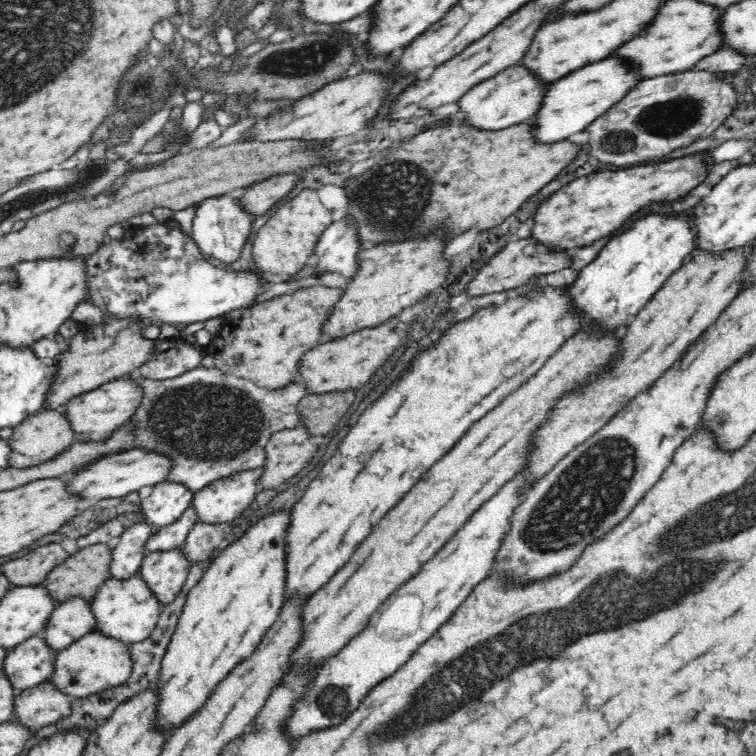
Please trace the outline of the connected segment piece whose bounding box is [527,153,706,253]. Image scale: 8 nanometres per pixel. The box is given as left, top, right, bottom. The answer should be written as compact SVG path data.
M701 154L655 165L635 164L612 171L598 171L575 178L539 204L532 214L533 224L527 237L555 253L587 247L608 234L615 235L636 212L640 212L640 208L648 208L654 202L678 200L696 188L706 178L706 163L700 159Z

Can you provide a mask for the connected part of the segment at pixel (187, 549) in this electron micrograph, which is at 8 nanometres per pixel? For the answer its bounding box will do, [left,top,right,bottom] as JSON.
[180,521,234,564]

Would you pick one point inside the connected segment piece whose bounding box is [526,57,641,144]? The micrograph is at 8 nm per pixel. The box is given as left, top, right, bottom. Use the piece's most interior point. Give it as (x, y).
(569, 104)

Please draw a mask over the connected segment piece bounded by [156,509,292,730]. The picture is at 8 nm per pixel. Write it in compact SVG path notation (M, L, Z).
M280 510L252 522L244 534L222 550L214 560L209 562L204 574L195 587L187 594L182 615L179 618L175 633L172 635L166 654L162 659L159 672L159 703L157 724L172 730L192 716L214 692L218 682L226 678L230 670L246 660L258 646L260 638L281 614L285 603L287 586L286 543L287 528L290 526L292 511Z

